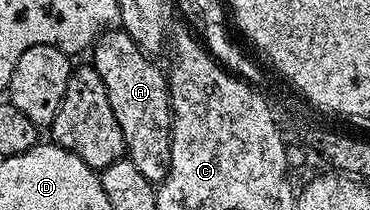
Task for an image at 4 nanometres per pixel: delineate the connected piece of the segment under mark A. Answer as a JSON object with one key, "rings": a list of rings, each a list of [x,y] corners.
{"rings":[[[109,28],[96,39],[91,47],[90,64],[102,76],[102,84],[106,84],[106,96],[110,96],[110,108],[114,108],[114,116],[118,120],[118,128],[122,128],[126,156],[153,184],[163,182],[170,168],[170,148],[172,147],[172,95],[168,93],[168,79],[165,71],[155,66],[153,59],[130,40],[130,36],[119,28]]]}

